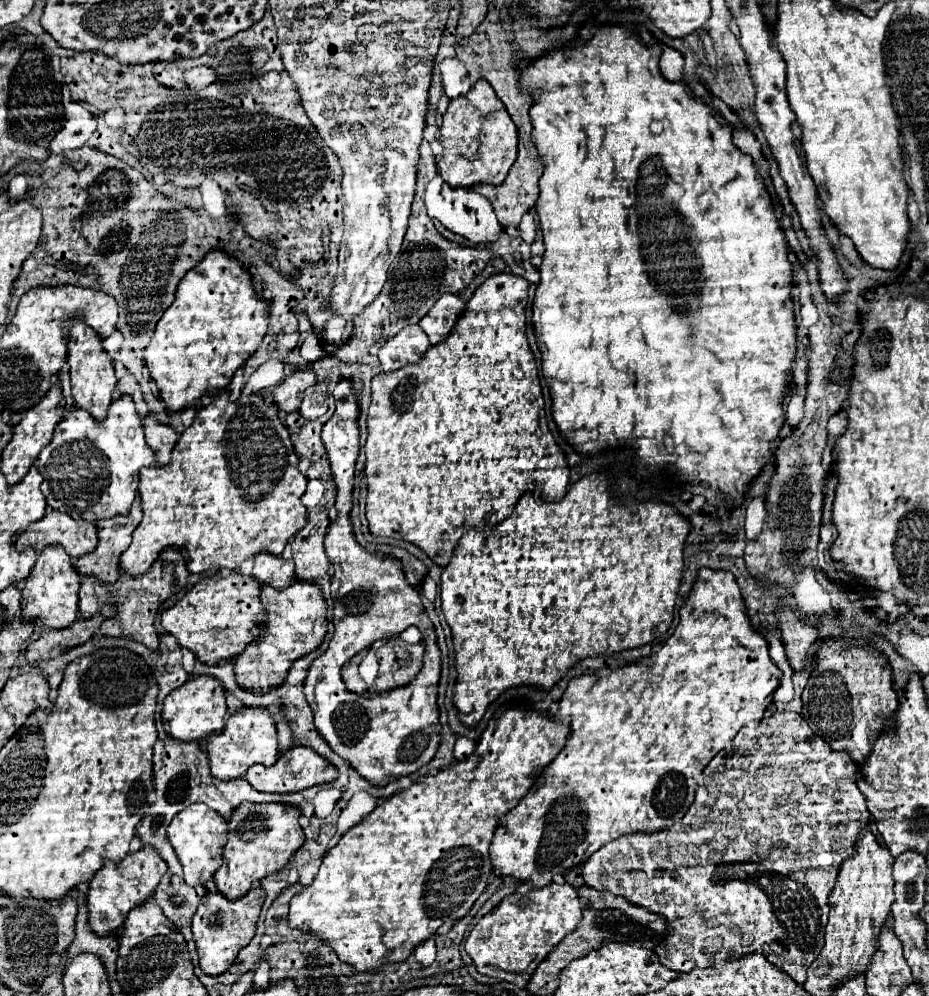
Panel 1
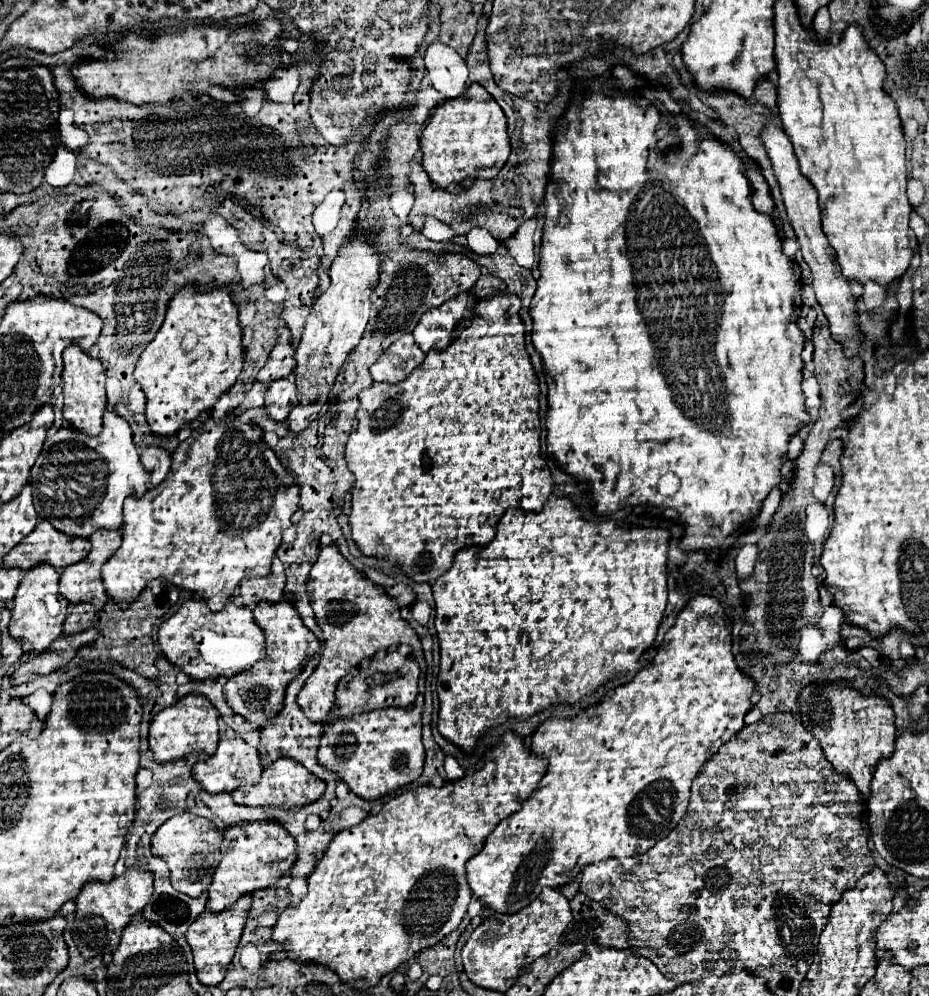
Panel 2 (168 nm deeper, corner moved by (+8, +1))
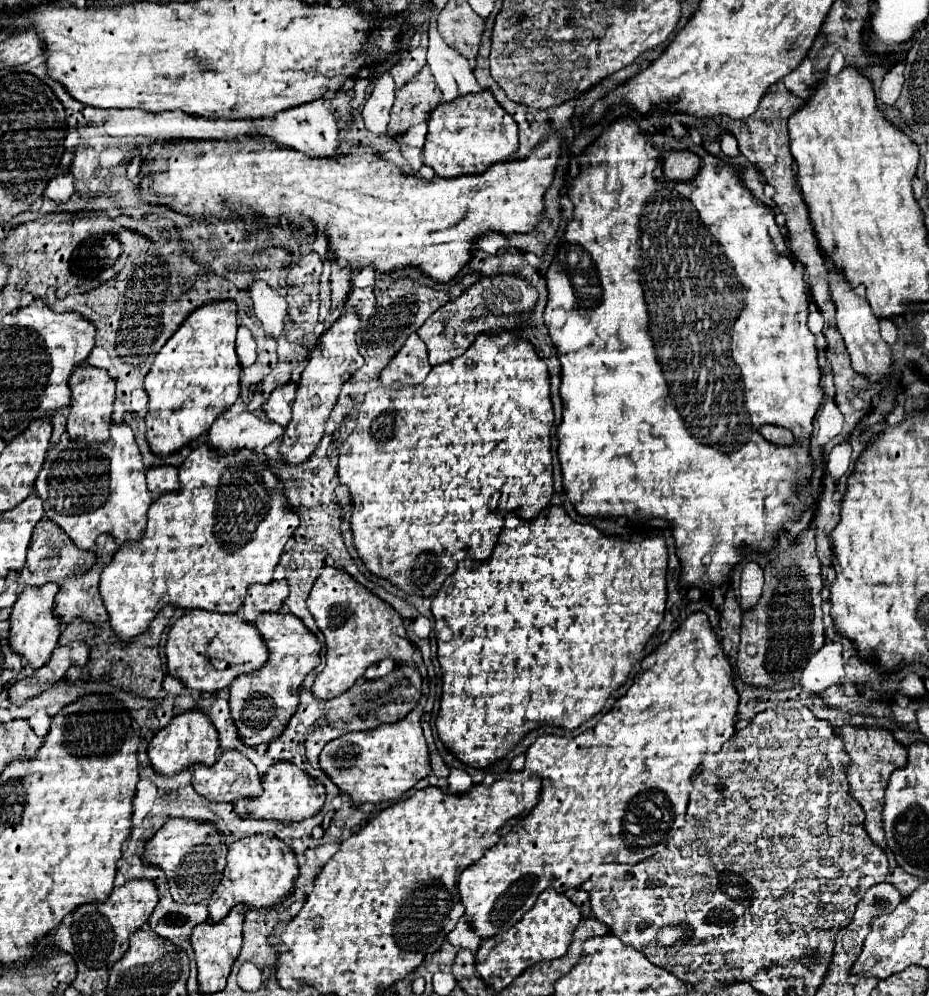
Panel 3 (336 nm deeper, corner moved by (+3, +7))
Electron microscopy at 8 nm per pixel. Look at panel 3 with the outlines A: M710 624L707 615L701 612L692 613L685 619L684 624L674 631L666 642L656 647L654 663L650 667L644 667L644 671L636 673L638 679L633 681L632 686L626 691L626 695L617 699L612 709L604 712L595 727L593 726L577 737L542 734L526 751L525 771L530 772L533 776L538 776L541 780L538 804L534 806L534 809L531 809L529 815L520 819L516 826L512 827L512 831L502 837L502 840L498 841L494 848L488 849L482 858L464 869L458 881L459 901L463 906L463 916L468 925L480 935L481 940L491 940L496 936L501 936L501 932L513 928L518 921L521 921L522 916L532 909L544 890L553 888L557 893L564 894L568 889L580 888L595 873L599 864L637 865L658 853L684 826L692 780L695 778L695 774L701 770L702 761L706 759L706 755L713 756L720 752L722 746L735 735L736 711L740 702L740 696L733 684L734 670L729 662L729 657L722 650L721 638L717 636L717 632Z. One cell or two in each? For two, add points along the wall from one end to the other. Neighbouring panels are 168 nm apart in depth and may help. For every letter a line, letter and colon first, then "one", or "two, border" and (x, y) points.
A: one

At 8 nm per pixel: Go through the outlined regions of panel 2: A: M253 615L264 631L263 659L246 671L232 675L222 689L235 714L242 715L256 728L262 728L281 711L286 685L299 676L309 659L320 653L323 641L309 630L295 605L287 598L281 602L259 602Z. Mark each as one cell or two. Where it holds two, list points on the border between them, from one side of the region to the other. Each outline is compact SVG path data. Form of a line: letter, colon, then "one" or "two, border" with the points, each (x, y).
A: one

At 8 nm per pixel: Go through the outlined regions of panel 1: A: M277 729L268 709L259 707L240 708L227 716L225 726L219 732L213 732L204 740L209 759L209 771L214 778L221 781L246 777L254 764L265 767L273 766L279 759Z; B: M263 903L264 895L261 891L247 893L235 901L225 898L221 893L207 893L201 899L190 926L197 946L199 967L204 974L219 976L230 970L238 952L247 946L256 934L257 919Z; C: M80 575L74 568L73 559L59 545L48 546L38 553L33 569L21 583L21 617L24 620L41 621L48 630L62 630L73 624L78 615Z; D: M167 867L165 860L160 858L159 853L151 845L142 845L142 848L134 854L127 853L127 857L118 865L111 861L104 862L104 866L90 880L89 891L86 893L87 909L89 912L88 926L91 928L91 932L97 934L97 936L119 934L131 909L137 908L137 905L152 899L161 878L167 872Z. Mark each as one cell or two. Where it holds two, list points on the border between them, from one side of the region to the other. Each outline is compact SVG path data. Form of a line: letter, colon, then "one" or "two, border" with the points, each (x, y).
A: one
B: one
C: one
D: one

